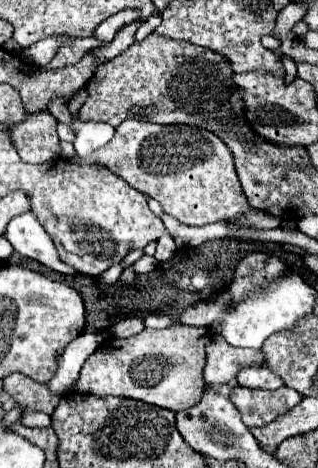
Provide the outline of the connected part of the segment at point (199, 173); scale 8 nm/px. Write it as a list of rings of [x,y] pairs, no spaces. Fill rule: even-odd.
[[[127,119],[91,161],[101,161],[111,173],[117,173],[141,193],[157,199],[163,211],[183,225],[203,227],[217,221],[235,221],[255,211],[241,189],[231,151],[205,129]]]

